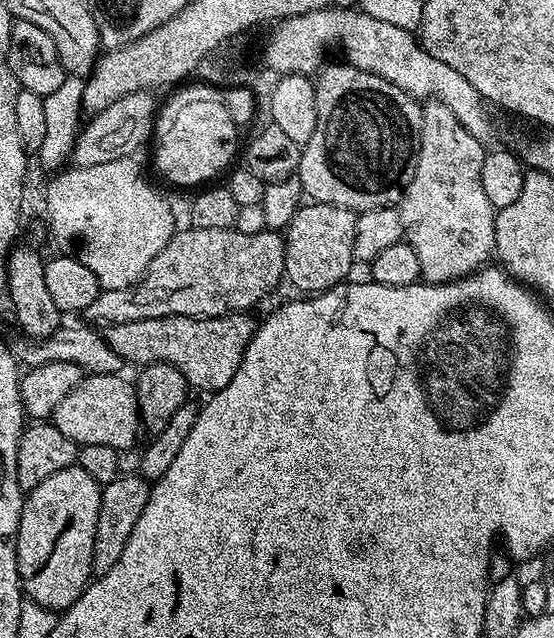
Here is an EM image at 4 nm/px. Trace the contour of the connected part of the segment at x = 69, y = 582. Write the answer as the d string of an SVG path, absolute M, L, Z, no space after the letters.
M77 466L57 470L57 474L49 474L49 478L41 482L41 486L26 493L17 530L17 566L23 595L30 603L39 604L42 608L49 608L59 614L73 606L77 598L81 598L81 594L93 579L93 538L97 530L100 506L101 485L93 482L93 478L89 478L89 474L85 474L85 470Z

